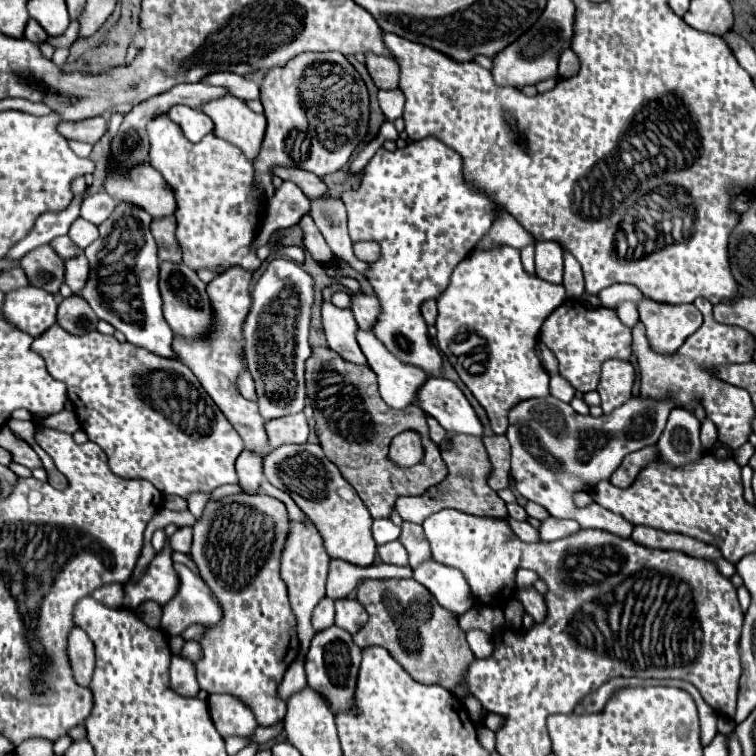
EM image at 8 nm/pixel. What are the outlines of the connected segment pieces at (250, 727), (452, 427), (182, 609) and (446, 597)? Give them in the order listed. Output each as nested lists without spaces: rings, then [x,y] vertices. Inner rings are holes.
[[[209,695],[207,699],[211,719],[217,727],[217,731],[223,737],[235,735],[235,737],[251,737],[257,729],[253,713],[231,695]]]
[[[427,377],[417,391],[415,403],[439,421],[445,431],[481,435],[483,425],[461,389],[445,377]]]
[[[173,563],[179,577],[177,595],[163,607],[161,629],[173,637],[181,635],[189,625],[215,625],[221,619],[221,607],[199,575],[183,563]]]
[[[435,559],[413,567],[413,579],[425,585],[435,595],[441,607],[457,615],[465,613],[475,601],[465,577],[457,569],[437,563]]]

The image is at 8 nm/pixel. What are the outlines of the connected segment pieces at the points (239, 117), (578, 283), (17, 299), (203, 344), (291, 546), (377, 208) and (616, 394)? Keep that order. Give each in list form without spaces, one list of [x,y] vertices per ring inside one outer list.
[[[225,95],[225,99],[215,99],[215,101],[209,101],[205,103],[203,107],[203,113],[209,115],[213,119],[213,135],[217,135],[219,139],[225,139],[229,143],[233,143],[235,147],[239,147],[247,159],[255,159],[259,149],[261,149],[261,141],[263,141],[263,135],[265,135],[265,115],[259,115],[259,113],[253,113],[241,99],[233,97],[233,95]]]
[[[565,251],[565,275],[563,275],[563,287],[567,289],[567,297],[569,299],[577,299],[581,293],[585,293],[583,289],[583,273],[581,273],[581,265],[577,263],[577,259]]]
[[[21,287],[5,293],[1,317],[13,327],[29,333],[31,337],[43,335],[53,323],[57,313],[55,295],[37,287]]]
[[[231,267],[223,275],[217,275],[207,285],[207,293],[209,293],[209,299],[213,305],[213,315],[215,315],[211,335],[207,337],[207,341],[185,341],[181,337],[175,337],[173,351],[195,373],[195,377],[199,379],[203,389],[209,393],[209,397],[215,401],[215,405],[223,411],[223,415],[229,419],[229,423],[235,427],[235,431],[241,435],[245,449],[255,451],[263,459],[271,451],[271,447],[267,443],[267,435],[265,435],[265,421],[261,421],[257,403],[243,399],[235,387],[237,375],[245,369],[245,363],[239,357],[239,351],[243,347],[243,333],[241,333],[243,321],[251,307],[249,281],[251,281],[251,273],[243,271],[241,267]]]
[[[309,519],[307,521],[291,521],[289,539],[285,541],[285,547],[281,553],[279,571],[281,571],[283,583],[287,585],[291,611],[297,619],[299,647],[301,647],[301,653],[305,655],[309,649],[309,643],[315,635],[315,629],[311,625],[311,613],[313,613],[315,605],[325,597],[325,581],[327,581],[327,573],[329,573],[329,555],[325,553],[323,537]]]
[[[425,137],[393,153],[387,149],[379,149],[365,167],[359,189],[343,191],[341,199],[347,205],[351,240],[354,243],[375,241],[381,247],[381,257],[371,263],[369,271],[365,273],[381,307],[377,323],[371,331],[403,363],[421,367],[427,375],[441,375],[441,355],[429,339],[427,325],[419,307],[425,299],[437,299],[447,289],[453,267],[457,267],[457,263],[461,263],[461,259],[465,259],[473,251],[477,241],[489,231],[495,217],[503,213],[503,209],[485,193],[465,185],[461,157],[437,137]]]
[[[607,359],[601,369],[601,381],[597,387],[603,413],[621,407],[631,397],[631,387],[635,381],[635,371],[629,361]]]

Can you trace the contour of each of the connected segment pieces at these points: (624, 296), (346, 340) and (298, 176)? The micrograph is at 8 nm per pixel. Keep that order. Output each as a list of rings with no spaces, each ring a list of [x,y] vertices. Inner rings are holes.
[[[613,285],[613,287],[607,287],[607,289],[603,289],[599,293],[599,297],[601,297],[605,307],[611,307],[611,299],[635,301],[639,305],[641,321],[643,321],[643,325],[647,329],[649,347],[653,347],[653,351],[659,351],[663,355],[675,353],[681,347],[681,343],[685,343],[685,339],[689,335],[693,335],[701,327],[701,323],[703,323],[703,315],[701,315],[701,311],[695,305],[665,305],[665,303],[657,303],[657,301],[651,301],[649,297],[645,297],[633,285]]]
[[[323,301],[321,321],[323,321],[323,331],[327,337],[329,349],[337,351],[343,359],[355,365],[367,365],[367,359],[361,353],[355,339],[355,333],[359,327],[349,309],[339,309],[331,301]]]
[[[273,167],[273,173],[283,181],[293,181],[309,199],[319,199],[327,193],[327,185],[313,173],[297,167]]]

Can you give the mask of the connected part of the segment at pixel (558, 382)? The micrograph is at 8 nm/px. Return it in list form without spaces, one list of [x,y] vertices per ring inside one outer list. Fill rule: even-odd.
[[[559,373],[557,375],[551,375],[551,383],[549,383],[549,391],[553,397],[561,399],[561,401],[571,401],[575,397],[575,389],[571,383],[567,383],[567,379],[563,379]]]

